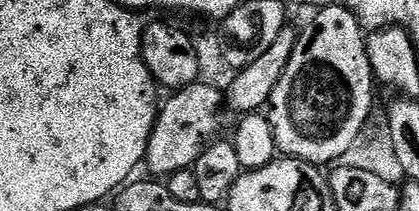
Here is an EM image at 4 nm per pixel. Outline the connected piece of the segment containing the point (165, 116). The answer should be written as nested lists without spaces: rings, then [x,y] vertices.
[[[199,80],[193,86],[185,86],[182,90],[175,90],[169,97],[167,102],[165,99],[161,103],[144,159],[145,169],[150,169],[154,176],[169,176],[191,169],[200,152],[219,137],[218,129],[222,126],[223,91],[209,86],[205,80]]]

